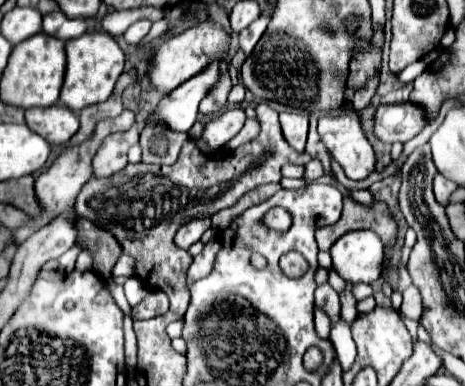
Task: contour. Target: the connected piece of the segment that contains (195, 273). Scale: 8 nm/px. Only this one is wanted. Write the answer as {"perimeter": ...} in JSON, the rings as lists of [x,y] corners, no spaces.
{"perimeter":[[[211,240],[209,244],[205,244],[203,252],[199,256],[193,258],[193,264],[189,266],[189,272],[187,272],[187,282],[191,282],[193,278],[201,278],[201,276],[207,276],[213,268],[213,260],[215,260],[215,254],[219,250],[219,242]]]}

